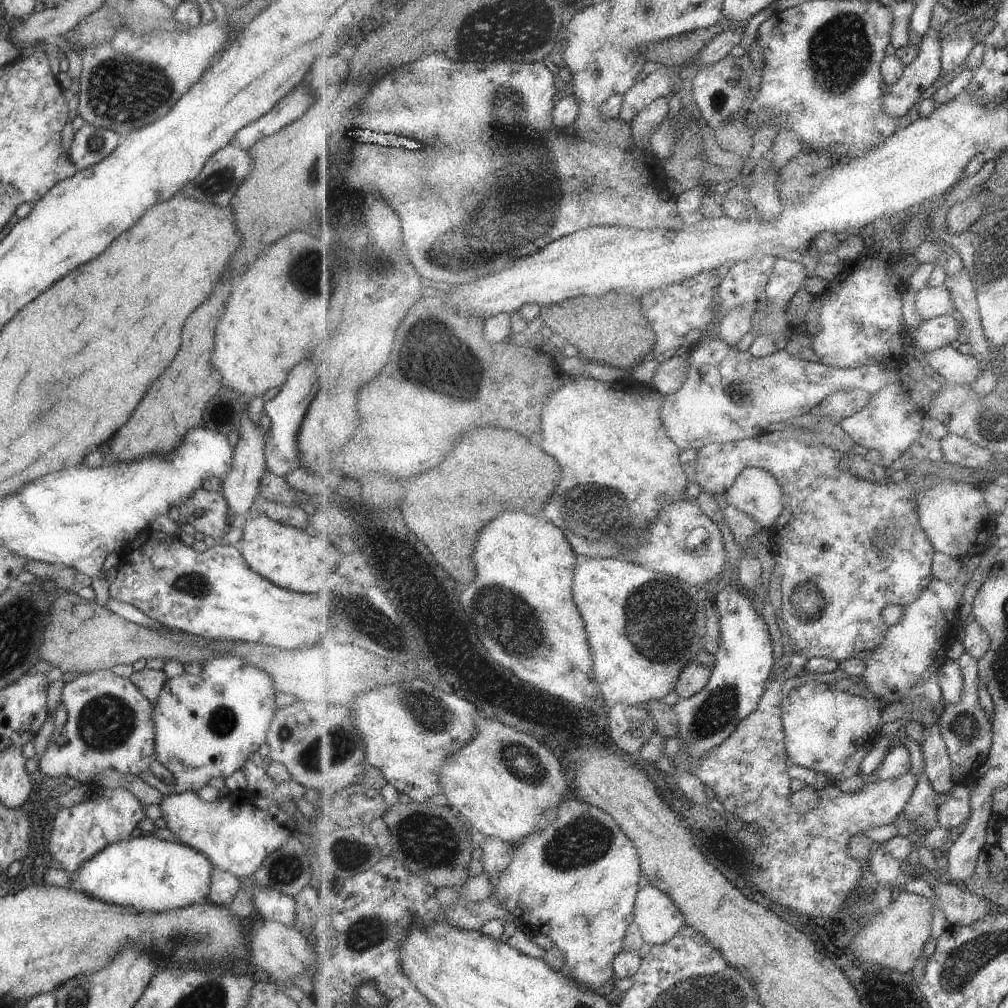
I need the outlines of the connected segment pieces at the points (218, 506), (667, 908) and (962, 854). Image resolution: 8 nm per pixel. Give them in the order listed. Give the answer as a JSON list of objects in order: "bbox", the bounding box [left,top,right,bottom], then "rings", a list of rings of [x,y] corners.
[{"bbox":[183,487,230,543],"rings":[[[200,487],[183,504],[186,505],[187,524],[190,524],[195,532],[219,543],[221,536],[230,528],[230,516],[223,496]]]},{"bbox":[635,884,686,946],"rings":[[[648,884],[639,891],[635,904],[635,923],[650,946],[671,942],[686,924],[683,911],[670,895]]]},{"bbox":[949,806,991,882],"rings":[[[991,806],[979,812],[973,812],[973,818],[969,820],[967,830],[951,846],[949,864],[951,864],[951,878],[955,882],[969,882],[969,878],[973,876],[981,850],[987,844],[989,814],[991,814]]]}]

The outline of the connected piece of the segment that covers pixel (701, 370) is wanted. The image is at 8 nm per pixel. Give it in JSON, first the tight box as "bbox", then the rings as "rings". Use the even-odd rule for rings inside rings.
{"bbox":[662,338,907,464],"rings":[[[703,338],[701,343],[697,343],[695,346],[690,348],[691,358],[689,358],[689,370],[687,370],[687,382],[683,384],[683,388],[679,390],[679,392],[675,392],[673,395],[667,395],[667,402],[663,402],[662,408],[662,421],[663,426],[665,426],[665,430],[667,430],[667,436],[679,446],[679,448],[683,451],[694,448],[697,449],[696,454],[696,463],[699,464],[699,450],[703,448],[703,446],[709,446],[709,444],[733,444],[733,442],[741,442],[742,440],[749,439],[757,439],[757,437],[767,434],[768,432],[773,432],[773,430],[787,430],[793,429],[800,424],[802,424],[805,420],[810,419],[811,408],[815,408],[815,406],[819,406],[829,396],[829,394],[833,394],[833,392],[843,391],[845,389],[861,389],[867,391],[868,393],[879,392],[881,388],[885,388],[885,386],[889,386],[889,384],[899,385],[900,387],[907,386],[907,381],[903,382],[899,380],[899,376],[897,376],[897,372],[891,370],[890,368],[882,367],[878,364],[871,364],[862,367],[856,367],[855,369],[845,368],[845,367],[831,367],[827,363],[823,363],[821,360],[817,362],[817,358],[811,361],[807,360],[797,360],[797,358],[793,358],[787,350],[781,349],[777,351],[775,354],[771,356],[766,356],[765,358],[755,358],[751,352],[748,351],[739,351],[737,347],[729,346],[729,344],[725,344],[723,340],[715,339],[709,340],[708,338]]]}

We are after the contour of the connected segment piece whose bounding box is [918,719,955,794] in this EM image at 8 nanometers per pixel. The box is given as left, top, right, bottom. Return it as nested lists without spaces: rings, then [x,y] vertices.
[[[939,719],[930,726],[924,728],[923,739],[918,742],[922,745],[924,762],[926,763],[923,777],[939,794],[951,793],[955,783],[951,778],[952,761],[940,731]]]

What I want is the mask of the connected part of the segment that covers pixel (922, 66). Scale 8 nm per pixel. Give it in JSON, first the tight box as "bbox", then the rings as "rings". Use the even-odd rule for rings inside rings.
{"bbox":[882,34,942,119],"rings":[[[927,34],[923,36],[917,58],[905,67],[903,76],[896,83],[886,84],[886,93],[882,98],[883,110],[896,119],[907,116],[913,107],[918,106],[919,102],[933,91],[935,80],[941,80],[939,76],[942,76],[942,42],[935,34]]]}

